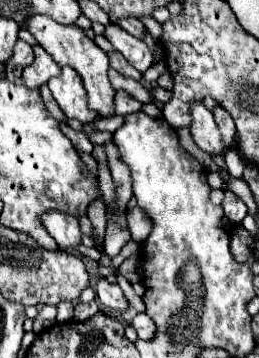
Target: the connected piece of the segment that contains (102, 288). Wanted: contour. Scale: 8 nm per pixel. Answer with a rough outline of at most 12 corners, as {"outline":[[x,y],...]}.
{"outline":[[97,280],[101,304],[117,310],[127,308],[127,298],[119,284]]}

